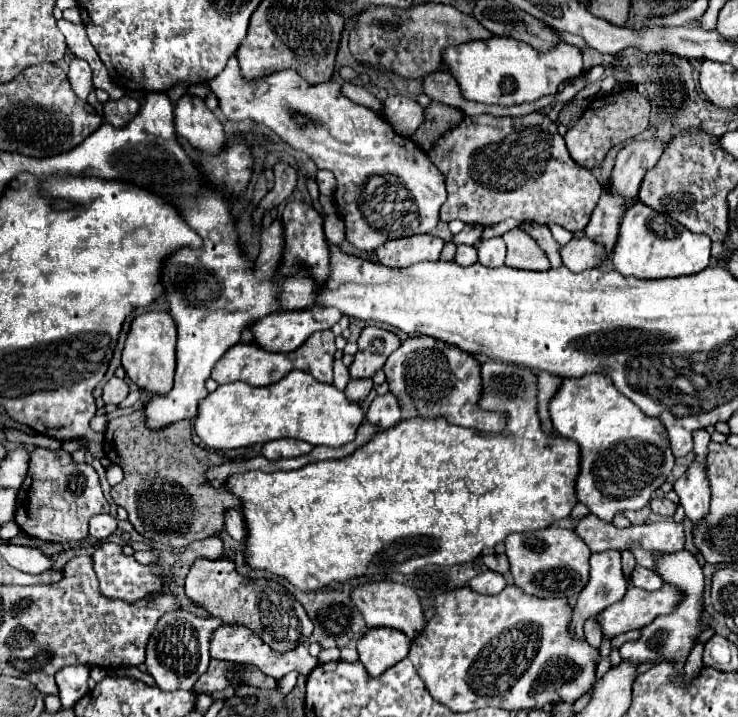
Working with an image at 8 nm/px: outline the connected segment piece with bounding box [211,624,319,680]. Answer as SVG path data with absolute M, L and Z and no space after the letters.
M233 624L233 626L221 626L221 628L217 628L213 632L213 636L211 636L211 656L217 658L217 660L233 660L233 662L239 662L239 664L253 664L261 672L265 672L267 676L273 676L275 680L283 678L291 670L297 670L299 674L307 676L319 664L319 660L313 658L307 652L305 646L297 646L291 652L279 654L279 652L273 652L257 634L253 634L251 630L247 630L243 626L237 626L237 624Z

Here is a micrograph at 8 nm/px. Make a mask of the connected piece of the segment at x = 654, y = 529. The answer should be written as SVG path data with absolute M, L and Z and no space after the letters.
M587 514L585 518L579 520L577 528L575 528L577 536L589 546L591 552L599 552L599 550L629 550L639 566L645 568L655 568L655 552L677 552L683 550L685 544L685 532L683 532L683 522L673 522L673 518L665 518L665 520L657 520L657 522L649 522L649 524L639 524L639 526L629 526L629 528L615 528L613 524L603 524L603 520L597 520L597 516Z

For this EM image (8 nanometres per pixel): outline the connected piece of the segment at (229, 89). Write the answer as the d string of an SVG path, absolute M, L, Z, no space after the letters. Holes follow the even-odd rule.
M231 56L229 62L227 62L227 66L225 66L225 70L209 82L209 88L211 88L213 94L219 98L219 108L221 108L221 112L225 114L227 120L233 120L233 122L237 122L237 120L253 120L253 122L265 124L265 126L271 128L283 142L287 142L287 144L293 146L295 150L305 152L305 154L317 164L317 168L325 168L325 170L331 170L331 172L335 174L335 178L337 178L337 190L335 190L335 196L333 196L333 198L335 198L339 216L341 216L343 222L345 222L345 236L347 236L347 240L349 240L351 244L355 244L355 248L365 250L365 252L373 252L373 250L377 250L381 244L385 244L387 240L403 238L403 236L413 236L413 234L425 234L425 232L431 232L431 230L437 226L437 222L439 222L439 208L441 208L441 204L443 204L445 198L447 198L445 180L443 180L441 172L429 162L429 158L425 156L425 152L419 150L419 146L417 146L411 138L403 138L403 136L399 136L397 132L393 132L393 128L391 128L389 122L383 118L383 114L379 114L379 112L375 112L375 110L371 110L371 108L367 108L367 106L355 104L355 102L351 102L349 98L345 98L345 96L339 92L339 90L341 90L339 84L335 84L335 82L323 82L323 84L311 86L311 84L305 84L305 80L303 80L297 72L291 72L291 70L281 70L281 72L275 72L275 74L265 76L265 78L261 78L261 80L247 82L247 80L241 78L237 58ZM299 118L305 118L307 122L305 122L305 124L299 124L299 122L297 122Z

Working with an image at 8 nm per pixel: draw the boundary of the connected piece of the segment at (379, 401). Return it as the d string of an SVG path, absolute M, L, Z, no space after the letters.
M391 392L385 394L385 396L377 396L371 402L365 418L367 418L367 422L381 426L381 428L395 426L401 420L401 408L399 408L397 398Z

